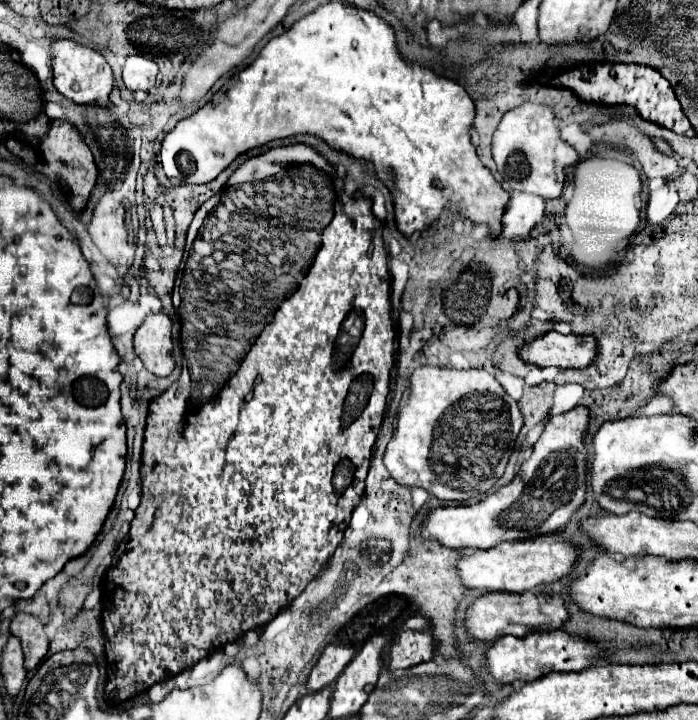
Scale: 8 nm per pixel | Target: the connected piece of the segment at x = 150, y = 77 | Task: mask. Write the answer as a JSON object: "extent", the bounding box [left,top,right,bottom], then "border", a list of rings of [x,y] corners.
{"extent":[123,54,157,90],"border":[[[141,54],[127,56],[123,64],[123,82],[129,90],[149,90],[157,78],[157,64]]]}

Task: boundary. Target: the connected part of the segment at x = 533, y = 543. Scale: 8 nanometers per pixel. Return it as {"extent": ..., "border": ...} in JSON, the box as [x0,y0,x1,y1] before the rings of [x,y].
{"extent":[455,534,579,592],"border":[[[543,534],[527,540],[503,542],[489,550],[471,550],[467,554],[461,554],[455,570],[463,586],[467,586],[469,590],[479,588],[489,592],[527,592],[539,584],[555,582],[567,576],[573,570],[577,558],[579,552],[567,538],[563,538],[561,534]]]}

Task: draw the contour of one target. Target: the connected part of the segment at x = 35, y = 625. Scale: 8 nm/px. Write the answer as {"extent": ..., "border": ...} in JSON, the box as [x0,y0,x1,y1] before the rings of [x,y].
{"extent":[11,612,51,670],"border":[[[19,612],[11,622],[11,632],[13,632],[13,636],[19,636],[19,640],[23,644],[25,668],[35,670],[49,652],[51,640],[45,634],[45,624],[33,614]]]}

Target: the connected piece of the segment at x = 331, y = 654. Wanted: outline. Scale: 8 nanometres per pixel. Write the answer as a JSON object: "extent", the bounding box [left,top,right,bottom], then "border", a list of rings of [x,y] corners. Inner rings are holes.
{"extent":[305,644,355,692],"border":[[[335,644],[327,646],[307,678],[305,684],[307,692],[319,692],[331,686],[337,680],[337,676],[343,672],[343,668],[349,664],[353,654],[355,652],[351,652],[351,648],[339,648]]]}

